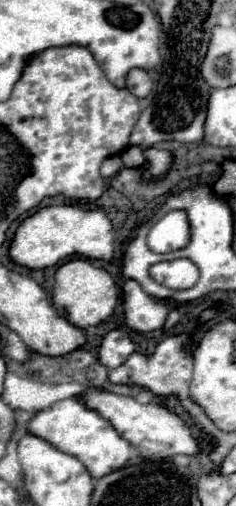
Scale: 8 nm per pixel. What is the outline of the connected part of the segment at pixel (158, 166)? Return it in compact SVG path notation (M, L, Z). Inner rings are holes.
M146 149L144 151L146 159L150 161L150 171L146 173L146 179L150 177L162 177L170 167L172 167L172 153L170 151L160 151L160 149Z

